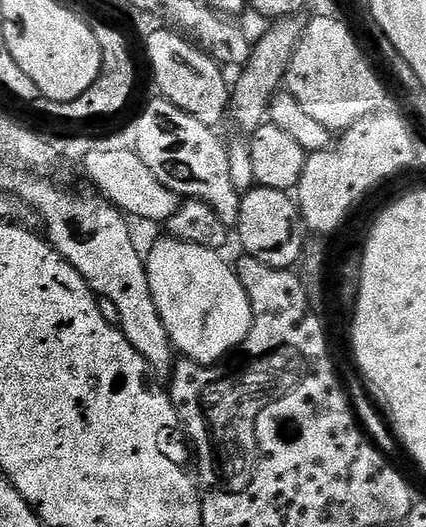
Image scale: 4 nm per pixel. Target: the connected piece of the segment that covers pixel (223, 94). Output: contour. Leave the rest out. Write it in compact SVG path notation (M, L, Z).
M159 28L147 36L147 60L151 63L151 76L159 91L156 93L173 102L177 110L185 110L185 114L197 118L197 122L205 122L205 126L215 128L223 119L228 119L231 103L231 88L229 80L223 77L224 69L186 35L170 31Z

